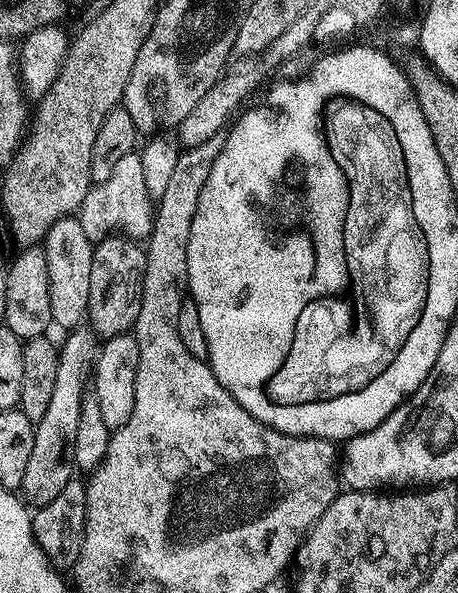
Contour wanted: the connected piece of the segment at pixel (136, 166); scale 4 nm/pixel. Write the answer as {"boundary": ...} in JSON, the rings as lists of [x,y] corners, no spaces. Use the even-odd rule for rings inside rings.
{"boundary":[[[130,151],[121,157],[108,179],[92,185],[89,193],[85,193],[85,201],[79,206],[77,218],[81,221],[81,229],[85,229],[85,237],[89,237],[93,245],[116,233],[124,233],[136,241],[146,241],[151,238],[155,227],[156,208],[156,200],[145,185],[141,157]]]}

